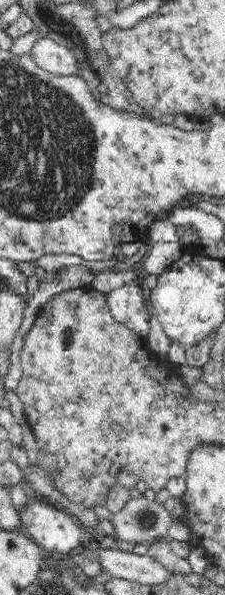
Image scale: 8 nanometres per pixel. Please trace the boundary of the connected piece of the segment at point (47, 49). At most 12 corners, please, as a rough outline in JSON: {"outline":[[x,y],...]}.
{"outline":[[39,34],[29,54],[41,70],[78,74],[71,51]]}

